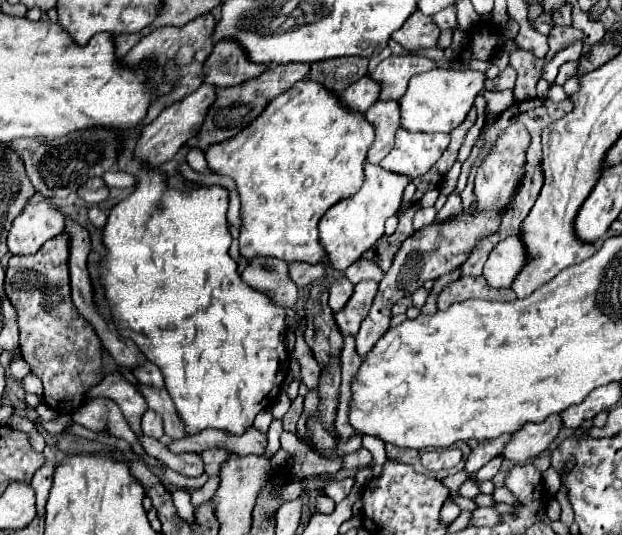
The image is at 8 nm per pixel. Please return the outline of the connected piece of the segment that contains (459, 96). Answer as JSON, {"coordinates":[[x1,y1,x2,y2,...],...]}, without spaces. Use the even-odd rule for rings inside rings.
{"coordinates":[[433,69,415,75,407,93,399,99,401,127,411,133,451,133,467,117,475,97,483,89,485,75,479,71,445,71]]}

